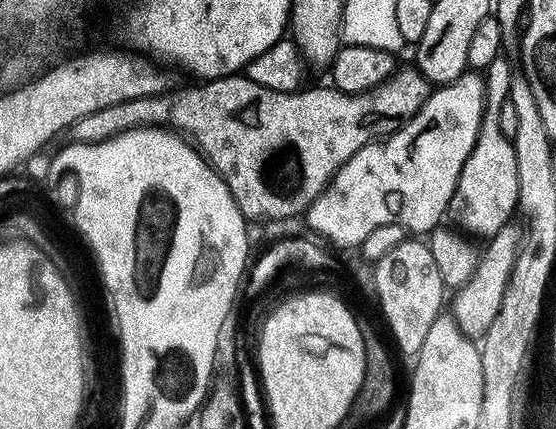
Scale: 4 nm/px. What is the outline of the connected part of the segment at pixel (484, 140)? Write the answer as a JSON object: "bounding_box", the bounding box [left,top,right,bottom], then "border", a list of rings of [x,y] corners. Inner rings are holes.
{"bounding_box":[448,55,519,239],"border":[[[505,55],[493,59],[484,70],[485,116],[480,125],[469,159],[463,164],[454,193],[448,205],[448,218],[459,225],[462,232],[489,239],[512,220],[519,202],[519,176],[517,175],[515,146],[500,129],[499,107],[508,100],[513,70]]]}

